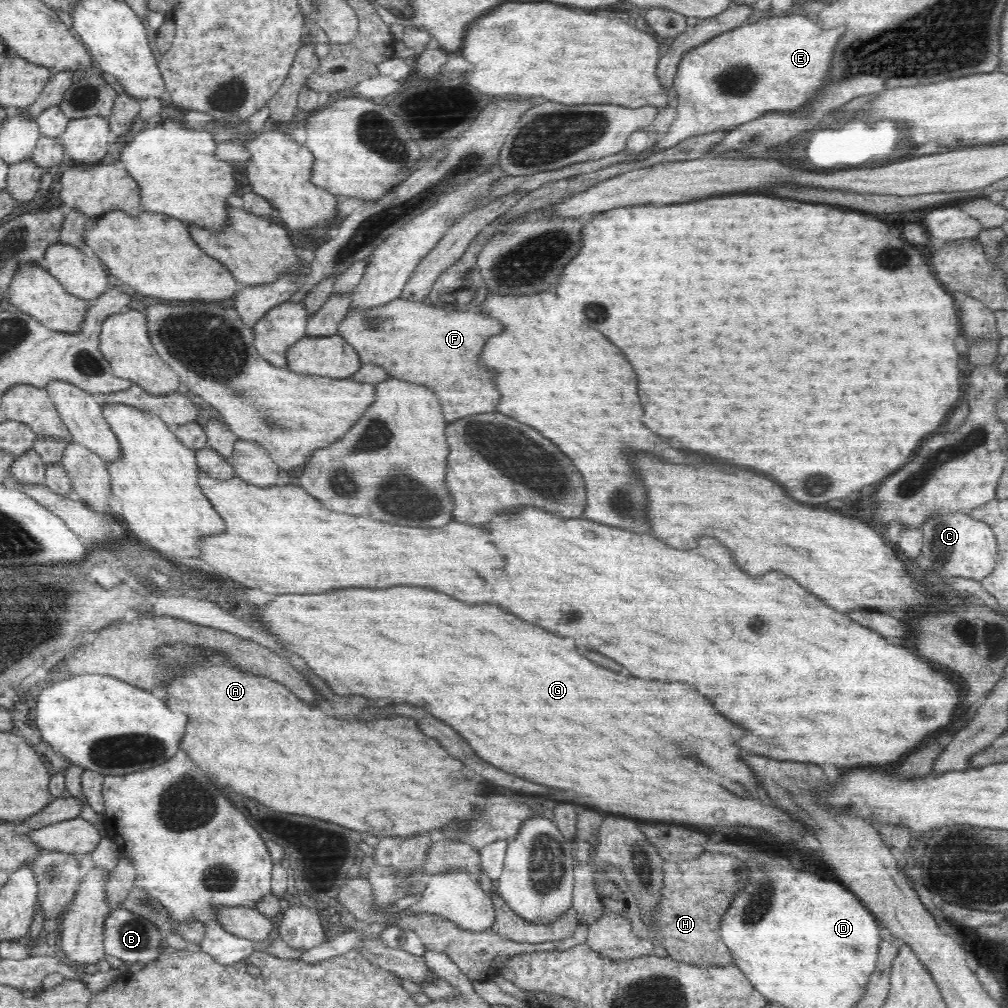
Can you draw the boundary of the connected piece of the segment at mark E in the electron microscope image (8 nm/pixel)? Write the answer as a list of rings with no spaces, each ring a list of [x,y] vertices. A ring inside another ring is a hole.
[[[788,14],[782,15],[782,18],[758,18],[711,38],[706,44],[700,45],[700,48],[692,48],[692,52],[688,52],[684,60],[679,62],[673,80],[671,90],[675,93],[674,106],[677,110],[674,122],[667,133],[658,137],[655,144],[640,154],[633,154],[635,158],[632,161],[644,160],[656,152],[680,144],[691,136],[720,129],[732,130],[769,112],[786,111],[793,115],[796,111],[803,111],[809,102],[819,95],[827,79],[832,50],[844,34],[844,28],[824,30],[818,22],[804,16],[806,15]]]

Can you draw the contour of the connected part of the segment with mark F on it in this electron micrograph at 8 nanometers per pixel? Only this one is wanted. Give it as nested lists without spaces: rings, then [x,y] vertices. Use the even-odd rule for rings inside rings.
[[[400,297],[379,307],[361,311],[349,309],[339,324],[337,334],[356,349],[363,364],[381,366],[392,378],[430,387],[438,397],[443,418],[448,424],[475,414],[497,412],[500,392],[494,390],[494,374],[474,360],[484,348],[486,338],[502,330],[504,326],[500,322],[478,312],[448,312],[423,301],[416,302]]]

